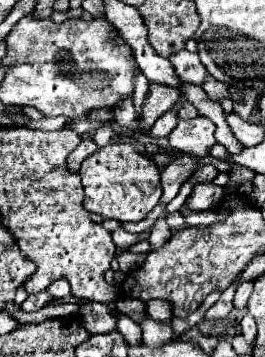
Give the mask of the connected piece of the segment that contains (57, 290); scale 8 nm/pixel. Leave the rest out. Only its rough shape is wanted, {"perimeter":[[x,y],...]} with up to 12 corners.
{"perimeter":[[64,279],[54,281],[46,293],[54,299],[70,295],[70,285]]}

